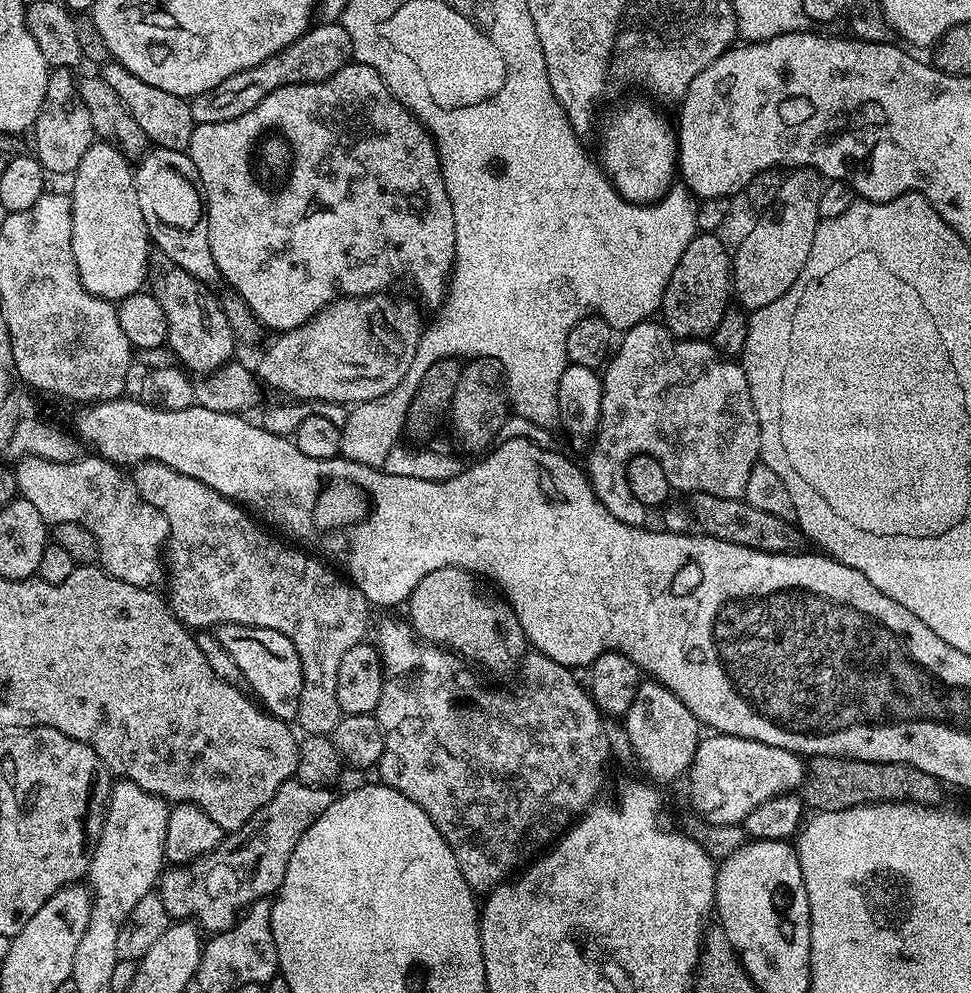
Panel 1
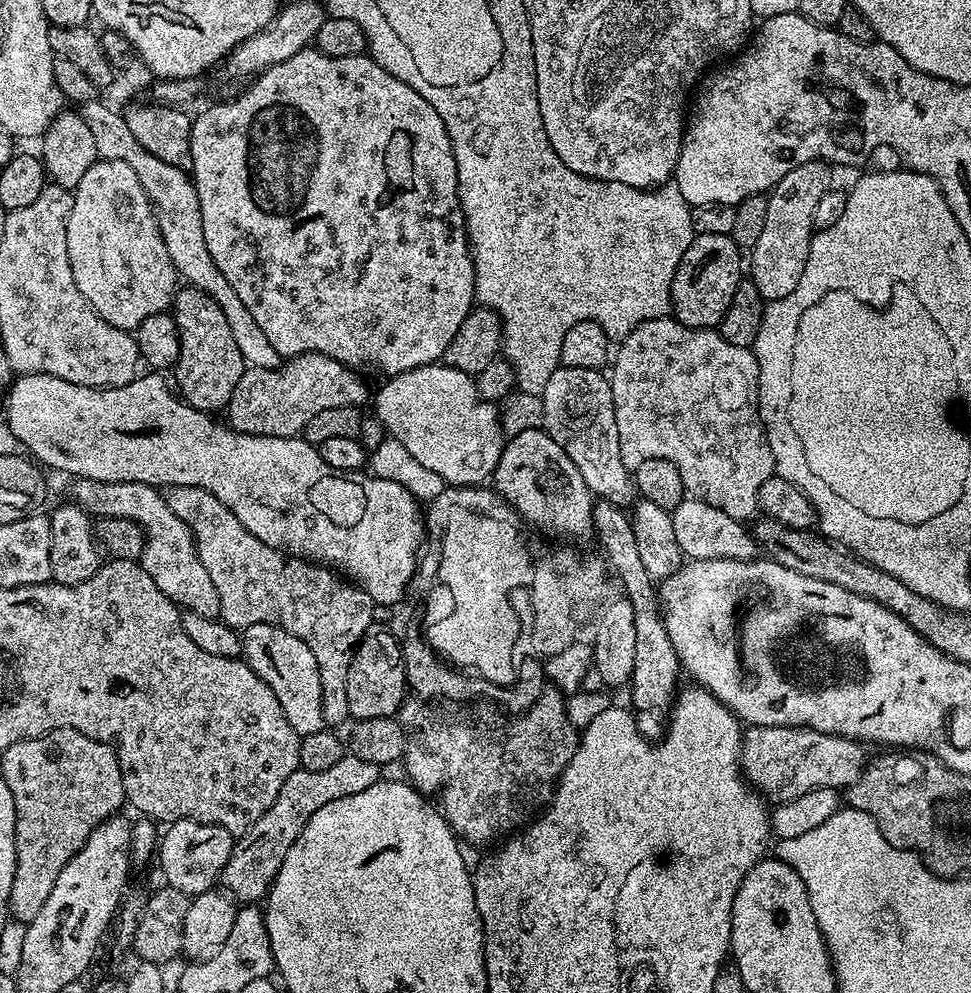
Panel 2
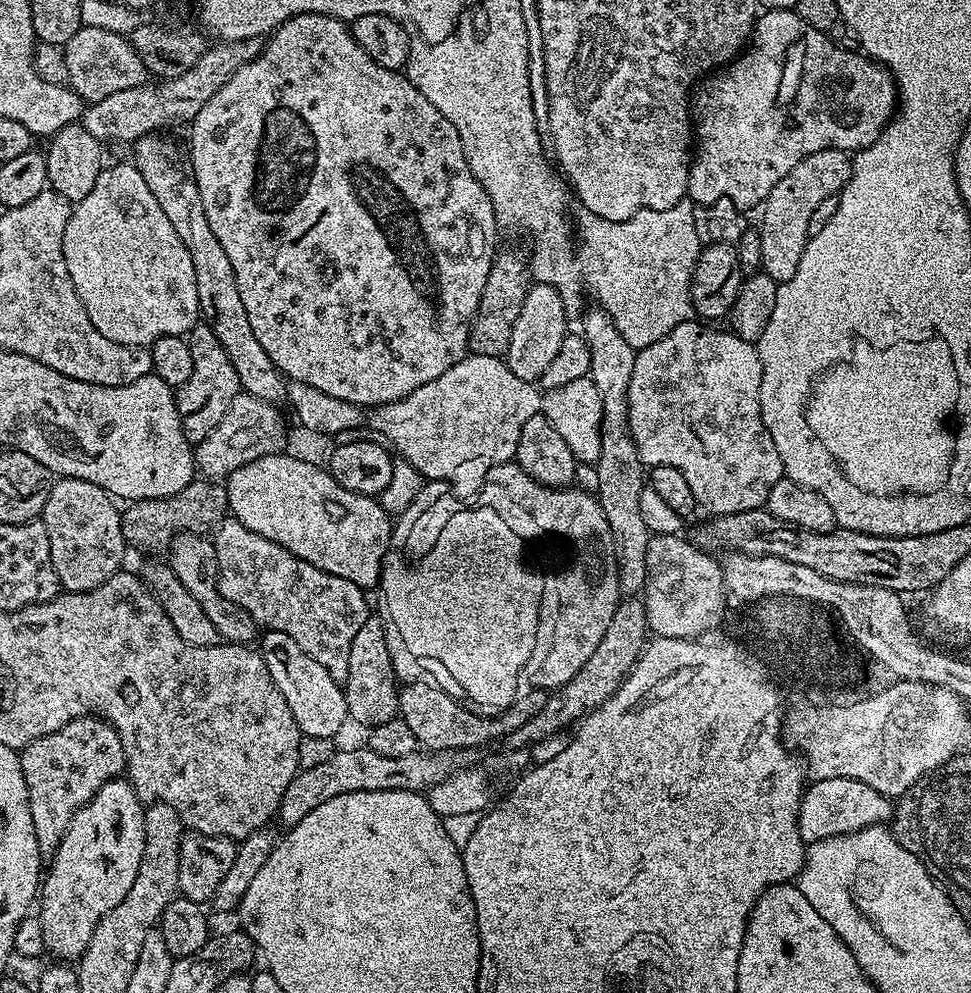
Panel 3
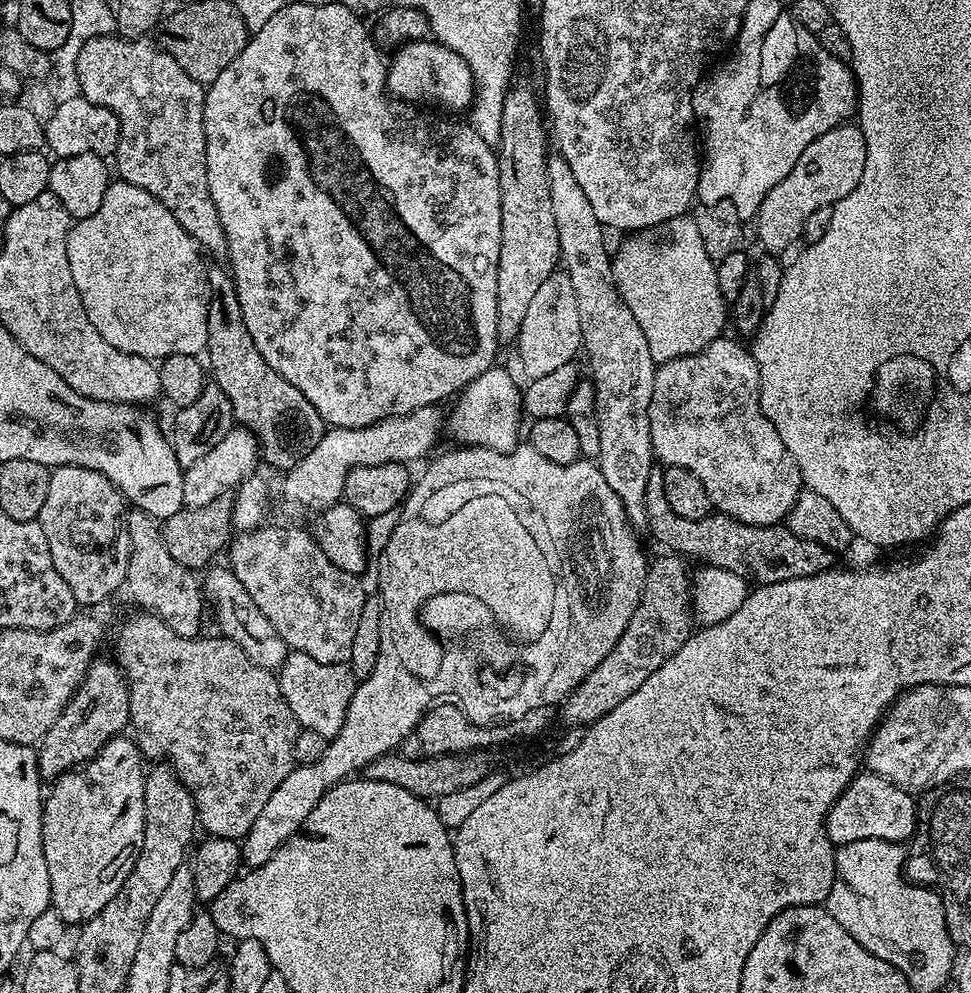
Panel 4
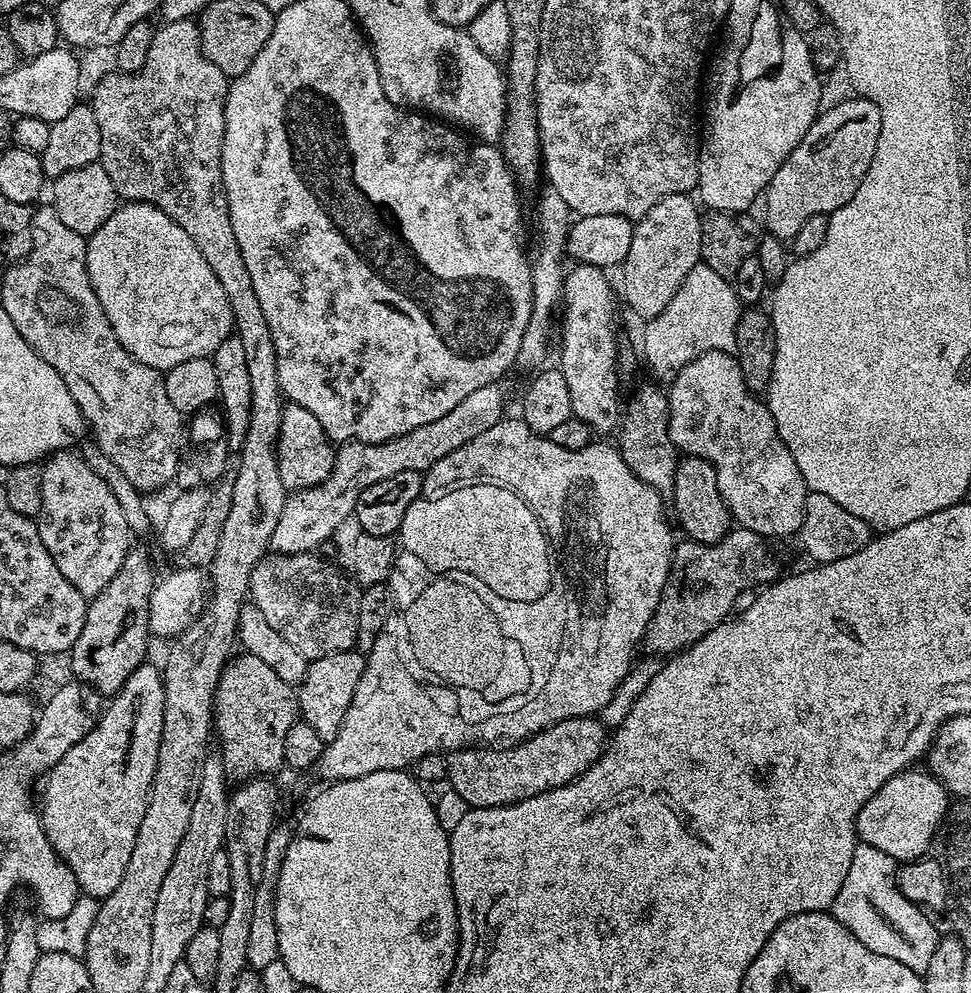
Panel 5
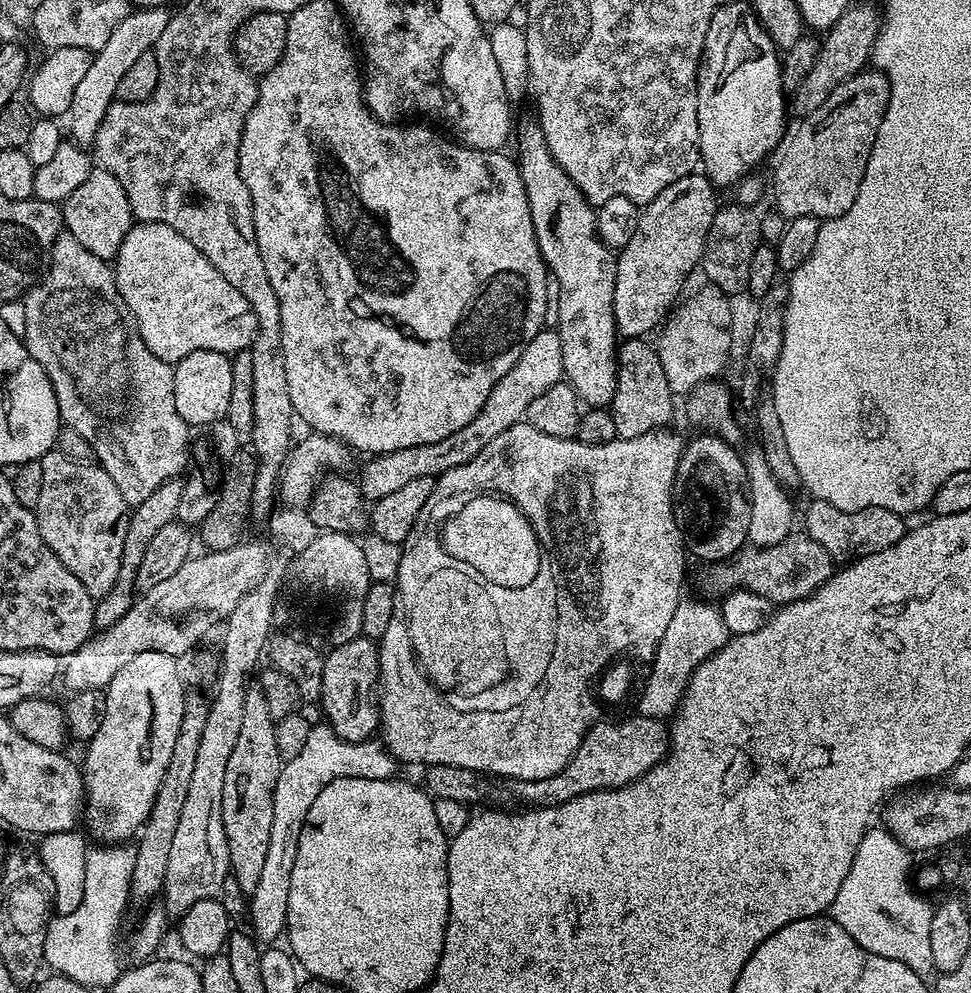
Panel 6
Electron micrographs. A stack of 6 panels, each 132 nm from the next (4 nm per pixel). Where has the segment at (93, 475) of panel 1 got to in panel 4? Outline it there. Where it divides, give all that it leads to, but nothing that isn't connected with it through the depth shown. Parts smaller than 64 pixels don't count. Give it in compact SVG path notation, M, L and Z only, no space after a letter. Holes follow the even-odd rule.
M227 566L216 567L209 567L203 573L202 591L211 611L212 608L216 611L216 624L220 627L217 628L219 635L223 636L225 640L242 646L242 650L248 655L250 662L258 662L258 666L263 668L279 670L290 651L288 643L282 638L282 634L278 634L278 630L274 630L274 626L268 621L266 614L262 614L262 610L258 610L254 598L250 598L250 594L246 594L246 586L242 586L242 582L238 582L232 569Z

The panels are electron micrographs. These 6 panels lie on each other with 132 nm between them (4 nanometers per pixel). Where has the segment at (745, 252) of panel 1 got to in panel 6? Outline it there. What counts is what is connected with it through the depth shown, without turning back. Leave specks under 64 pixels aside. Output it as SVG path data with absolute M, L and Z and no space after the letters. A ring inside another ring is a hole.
M865 70L842 82L842 86L832 91L830 98L826 98L826 102L822 102L814 114L803 117L793 132L791 129L790 135L781 143L774 156L776 165L772 168L770 196L772 192L776 199L775 211L788 220L817 216L821 222L846 214L846 210L854 206L854 198L858 198L858 186L862 186L862 174L866 174L866 162L870 162L870 150L874 150L874 138L878 138L878 126L882 126L889 102L888 77L883 72Z

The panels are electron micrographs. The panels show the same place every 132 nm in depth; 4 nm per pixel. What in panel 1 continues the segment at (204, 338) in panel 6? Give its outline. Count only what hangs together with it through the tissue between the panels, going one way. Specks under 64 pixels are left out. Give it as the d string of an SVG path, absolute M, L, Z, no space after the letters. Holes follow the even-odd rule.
M93 142L90 150L82 154L82 162L78 162L76 171L70 176L72 245L74 262L78 266L78 278L82 278L82 286L86 286L90 294L113 302L125 300L130 294L141 291L148 279L150 237L146 222L142 218L142 210L138 207L138 194L132 181L133 175L129 157L117 150L114 144Z

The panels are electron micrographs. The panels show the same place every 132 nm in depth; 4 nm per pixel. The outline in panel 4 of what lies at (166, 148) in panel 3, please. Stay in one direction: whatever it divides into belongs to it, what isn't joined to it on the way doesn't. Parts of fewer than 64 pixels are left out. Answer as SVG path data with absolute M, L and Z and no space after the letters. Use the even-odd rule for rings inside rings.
M227 267L208 268L210 286L210 310L206 314L206 364L211 379L220 387L222 394L230 398L232 415L241 428L249 428L260 444L263 463L272 468L287 470L293 468L324 436L326 425L323 418L310 406L302 390L290 386L254 346L250 330L242 318L242 306L238 306L238 294Z

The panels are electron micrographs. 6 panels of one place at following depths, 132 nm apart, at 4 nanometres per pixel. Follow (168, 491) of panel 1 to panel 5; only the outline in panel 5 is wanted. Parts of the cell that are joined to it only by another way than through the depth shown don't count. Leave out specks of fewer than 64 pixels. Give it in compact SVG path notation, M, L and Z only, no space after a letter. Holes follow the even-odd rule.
M299 552L298 554L265 555L257 562L250 578L251 603L262 610L262 618L291 642L310 662L326 658L330 654L351 652L356 648L358 638L358 602L362 588L349 573L341 570L335 563L323 560L316 552Z

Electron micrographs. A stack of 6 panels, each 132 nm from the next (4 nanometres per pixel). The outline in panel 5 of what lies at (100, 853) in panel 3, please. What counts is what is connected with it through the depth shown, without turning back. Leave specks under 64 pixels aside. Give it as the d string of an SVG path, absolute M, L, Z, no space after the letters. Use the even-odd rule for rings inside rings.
M145 662L138 666L138 670L134 670L130 674L130 678L126 678L126 682L120 687L119 692L107 701L106 707L101 711L100 719L97 720L94 730L90 730L90 734L86 734L86 738L82 738L82 742L78 742L70 750L66 750L63 756L46 773L44 784L44 805L39 805L40 825L44 827L46 838L50 842L52 849L60 855L66 866L70 866L70 870L74 874L74 878L78 882L81 893L85 896L94 896L103 898L109 896L118 886L118 882L122 882L122 874L126 874L126 862L130 862L130 854L134 850L134 838L138 838L138 826L142 826L142 818L146 814L146 806L148 805L148 790L154 782L154 770L158 766L158 746L162 742L162 718L164 717L164 677L161 669L156 668L151 662Z

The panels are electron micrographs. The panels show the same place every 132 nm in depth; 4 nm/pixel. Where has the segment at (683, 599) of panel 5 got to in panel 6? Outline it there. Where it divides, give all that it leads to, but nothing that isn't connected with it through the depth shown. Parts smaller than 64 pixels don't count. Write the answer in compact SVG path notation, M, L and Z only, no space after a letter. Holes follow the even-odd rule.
M793 530L784 541L777 545L766 545L764 547L745 546L728 557L727 560L712 562L707 565L708 573L704 576L704 588L712 596L723 597L725 594L744 589L748 592L754 592L768 599L772 606L798 602L810 594L817 592L820 587L828 581L834 571L834 561L814 538L810 538L807 532L803 530Z

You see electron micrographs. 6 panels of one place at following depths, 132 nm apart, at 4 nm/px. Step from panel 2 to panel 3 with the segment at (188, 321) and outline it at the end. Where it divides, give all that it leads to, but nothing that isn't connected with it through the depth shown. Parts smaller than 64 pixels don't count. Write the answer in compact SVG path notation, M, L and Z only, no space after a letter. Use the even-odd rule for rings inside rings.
M196 324L186 339L194 361L194 370L190 373L190 378L186 378L183 386L175 389L176 409L184 427L184 437L189 444L195 446L202 442L202 438L206 438L206 434L214 431L214 426L218 426L218 422L222 422L222 414L230 410L230 402L234 402L234 398L241 395L242 389L238 374L234 372L234 362L226 358L222 342L218 342L218 337L214 330L210 330L208 324Z

